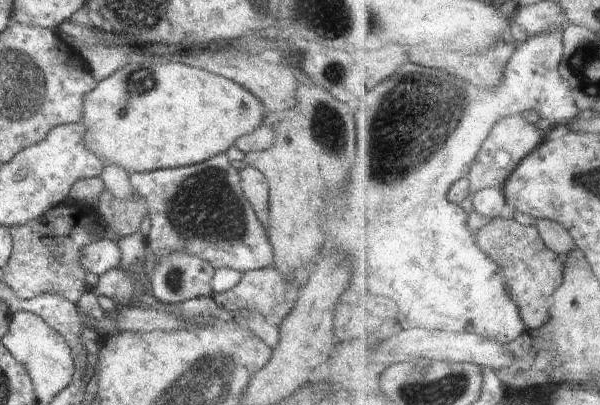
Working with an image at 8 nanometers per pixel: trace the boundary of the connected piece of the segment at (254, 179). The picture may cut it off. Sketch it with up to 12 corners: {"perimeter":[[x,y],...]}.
{"perimeter":[[251,165],[239,169],[245,198],[267,226],[267,179]]}

